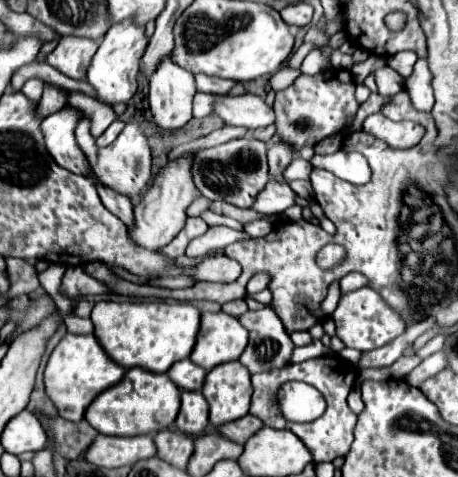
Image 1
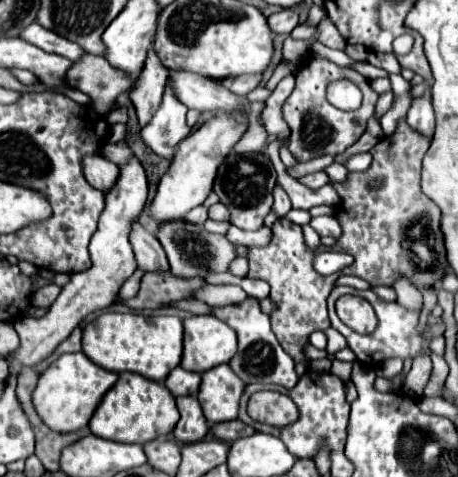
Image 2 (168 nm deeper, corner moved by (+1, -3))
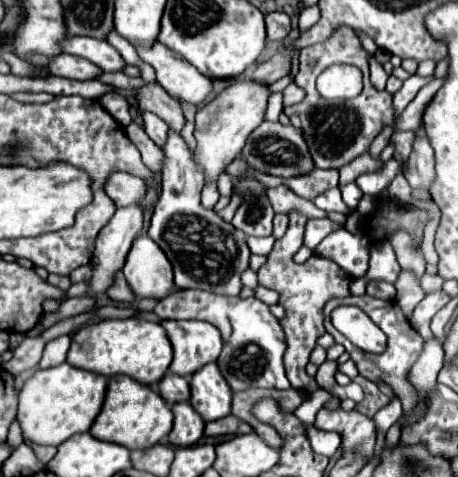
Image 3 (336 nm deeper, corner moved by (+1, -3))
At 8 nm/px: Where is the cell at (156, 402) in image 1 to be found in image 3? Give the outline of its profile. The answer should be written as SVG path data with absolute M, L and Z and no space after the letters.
M113 375L109 377L103 409L97 415L89 433L101 441L115 441L133 451L133 449L147 449L159 443L171 431L171 427L173 427L173 413L165 403L165 399L153 387L143 385L127 375Z

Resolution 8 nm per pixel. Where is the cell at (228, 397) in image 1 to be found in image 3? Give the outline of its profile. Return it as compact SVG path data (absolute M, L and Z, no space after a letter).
M207 363L191 379L189 403L205 421L217 421L231 413L233 391L221 375L217 363Z

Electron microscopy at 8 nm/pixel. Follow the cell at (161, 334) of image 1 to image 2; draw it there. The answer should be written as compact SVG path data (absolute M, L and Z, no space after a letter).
M103 313L103 315L99 315L93 323L89 323L85 329L83 329L83 349L81 349L93 363L97 363L99 367L103 367L103 369L109 369L109 371L113 371L113 373L121 373L121 371L133 371L133 373L139 373L139 375L143 375L143 377L147 377L147 379L151 379L151 381L165 381L165 377L169 375L169 371L173 369L173 367L177 367L179 365L179 361L181 361L181 351L183 351L183 321L179 319L179 317L175 317L175 315L153 315L153 317L145 317L145 315L137 315L137 313Z

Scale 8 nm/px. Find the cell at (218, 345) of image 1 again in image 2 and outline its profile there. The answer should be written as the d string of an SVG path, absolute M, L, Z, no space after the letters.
M211 315L183 319L183 357L181 367L203 373L215 365L229 363L237 351L235 331Z

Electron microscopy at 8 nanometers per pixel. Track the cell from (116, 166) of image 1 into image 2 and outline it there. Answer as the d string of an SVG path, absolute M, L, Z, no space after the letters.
M131 159L127 165L121 167L121 175L117 185L105 195L107 197L107 207L99 217L99 227L95 235L91 237L89 243L89 253L91 253L91 267L83 273L73 273L71 281L61 289L61 295L57 301L51 305L49 313L41 319L33 317L23 317L21 321L15 323L15 331L21 337L21 347L15 351L15 357L9 361L9 365L19 373L23 365L33 367L35 363L43 361L47 355L55 351L55 347L71 335L71 331L81 323L83 317L87 317L93 311L107 309L111 303L115 303L115 297L125 283L135 271L135 259L129 243L129 233L131 225L139 219L141 211L145 209L147 203L147 177L145 169L137 159Z

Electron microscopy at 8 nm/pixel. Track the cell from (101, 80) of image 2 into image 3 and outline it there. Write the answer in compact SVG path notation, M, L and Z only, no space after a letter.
M145 83L143 87L135 89L137 105L143 111L155 111L163 121L167 121L169 127L175 127L175 131L181 131L185 117L181 113L181 105L177 99L171 99L167 91L157 83Z

